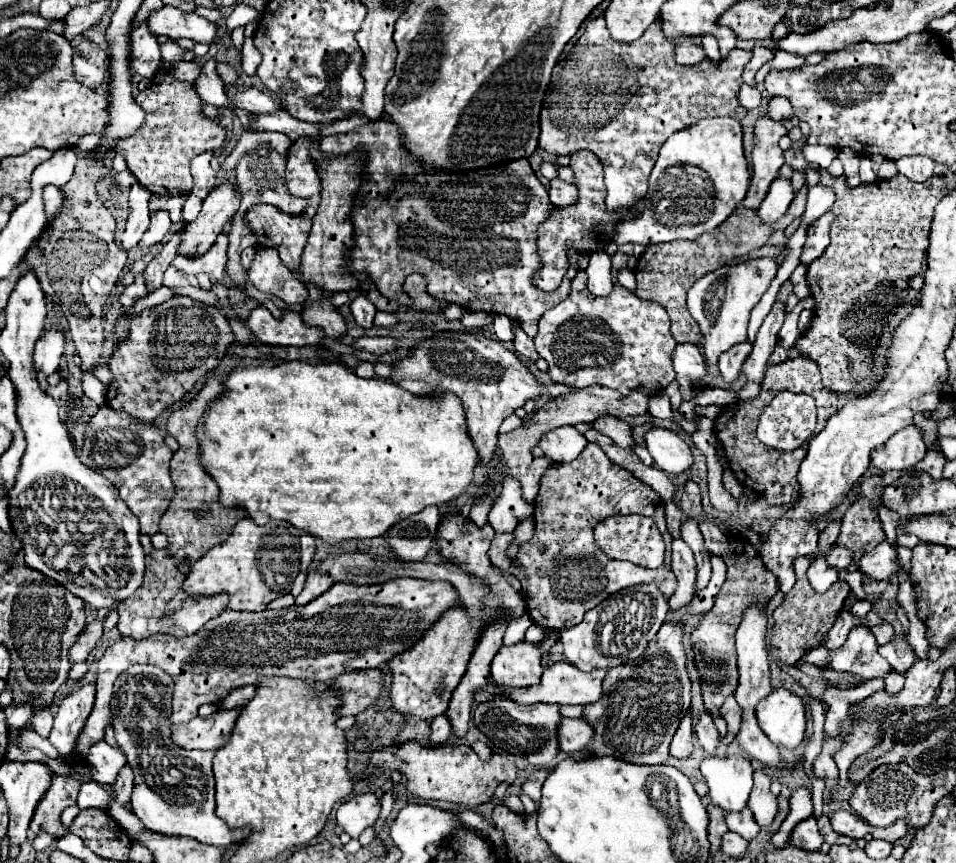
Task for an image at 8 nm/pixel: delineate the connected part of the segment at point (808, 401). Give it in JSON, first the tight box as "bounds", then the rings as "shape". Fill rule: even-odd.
{"bounds":[757,392,817,450],"shape":[[[781,392],[761,414],[759,426],[757,426],[757,438],[767,444],[769,448],[775,450],[795,450],[801,444],[809,440],[809,436],[815,430],[815,418],[817,418],[817,408],[815,408],[815,398],[809,394],[793,394],[793,392]]]}

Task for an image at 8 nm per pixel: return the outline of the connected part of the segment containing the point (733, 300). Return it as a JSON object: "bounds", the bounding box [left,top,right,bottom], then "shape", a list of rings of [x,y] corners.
{"bounds":[687,258,777,386],"shape":[[[755,258],[737,266],[717,268],[705,274],[701,280],[697,280],[689,290],[687,308],[703,332],[703,348],[707,358],[707,378],[703,380],[703,386],[711,386],[713,378],[719,374],[717,368],[719,354],[729,350],[733,344],[747,340],[749,314],[753,306],[761,300],[775,272],[777,272],[777,264],[773,258]]]}

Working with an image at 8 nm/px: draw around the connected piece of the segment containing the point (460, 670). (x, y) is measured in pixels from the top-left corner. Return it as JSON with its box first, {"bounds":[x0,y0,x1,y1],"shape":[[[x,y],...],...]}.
{"bounds":[389,608,483,722],"shape":[[[453,608],[453,612],[441,616],[439,624],[435,624],[429,632],[425,632],[417,648],[409,648],[409,652],[395,656],[389,662],[393,678],[391,702],[399,714],[413,716],[425,722],[439,714],[445,714],[451,694],[457,688],[461,676],[465,674],[481,624],[483,620],[469,620],[465,610]]]}

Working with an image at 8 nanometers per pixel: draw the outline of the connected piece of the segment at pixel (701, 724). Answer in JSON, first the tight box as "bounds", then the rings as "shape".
{"bounds":[695,712,721,756],"shape":[[[705,712],[705,714],[699,716],[699,720],[695,724],[695,734],[697,734],[697,740],[699,740],[701,748],[709,756],[713,756],[715,750],[717,750],[717,744],[721,742],[721,736],[719,736],[719,732],[717,732],[717,728],[715,728],[713,718],[711,718],[709,712]]]}

